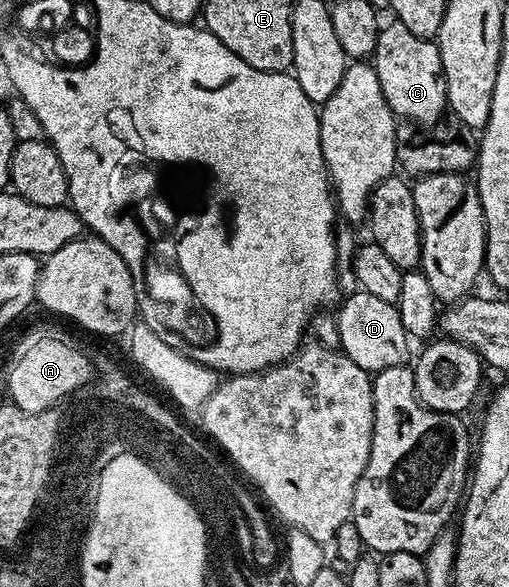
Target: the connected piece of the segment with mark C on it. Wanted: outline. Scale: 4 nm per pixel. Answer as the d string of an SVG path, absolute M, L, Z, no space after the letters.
M400 23L388 26L379 31L372 63L376 78L380 78L380 90L384 90L384 98L395 117L423 126L434 126L443 119L442 115L447 115L444 66L433 39L412 34L408 26Z

